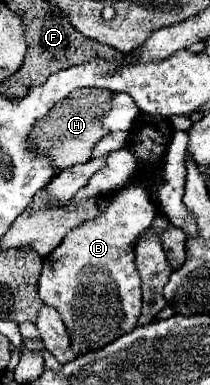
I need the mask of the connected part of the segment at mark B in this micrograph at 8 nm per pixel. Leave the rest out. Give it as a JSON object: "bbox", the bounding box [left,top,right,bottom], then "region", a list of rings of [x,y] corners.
{"bbox":[38,184,156,354],"region":[[[130,184],[122,188],[94,220],[70,230],[66,238],[44,256],[38,294],[44,304],[60,312],[70,330],[72,348],[78,354],[98,350],[136,328],[142,296],[140,276],[134,264],[134,246],[154,216],[156,208],[150,204],[148,192],[140,184]]]}

